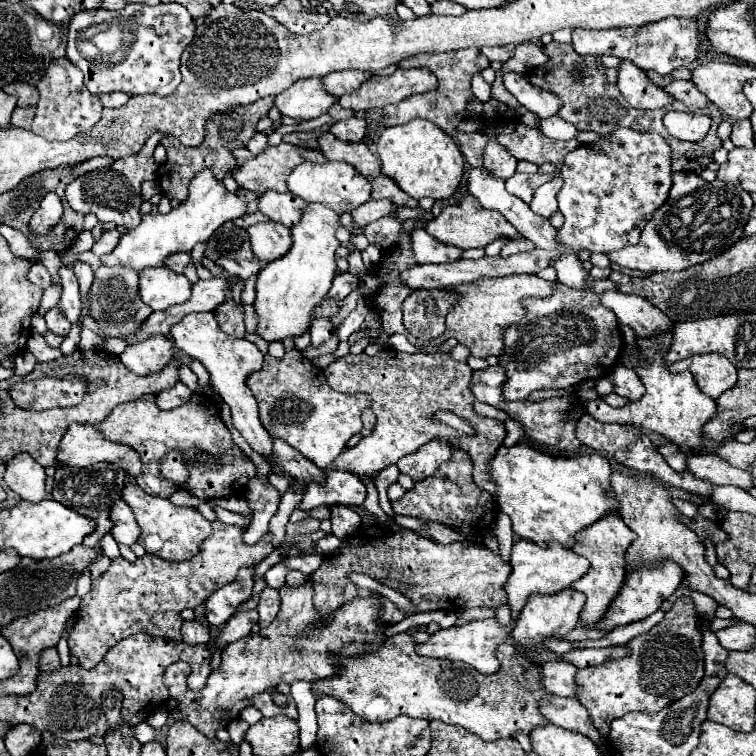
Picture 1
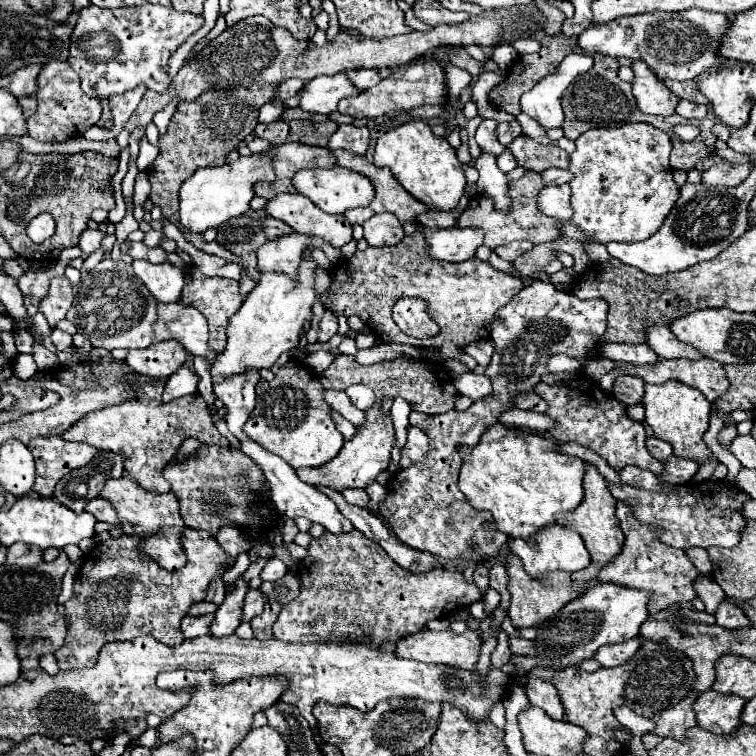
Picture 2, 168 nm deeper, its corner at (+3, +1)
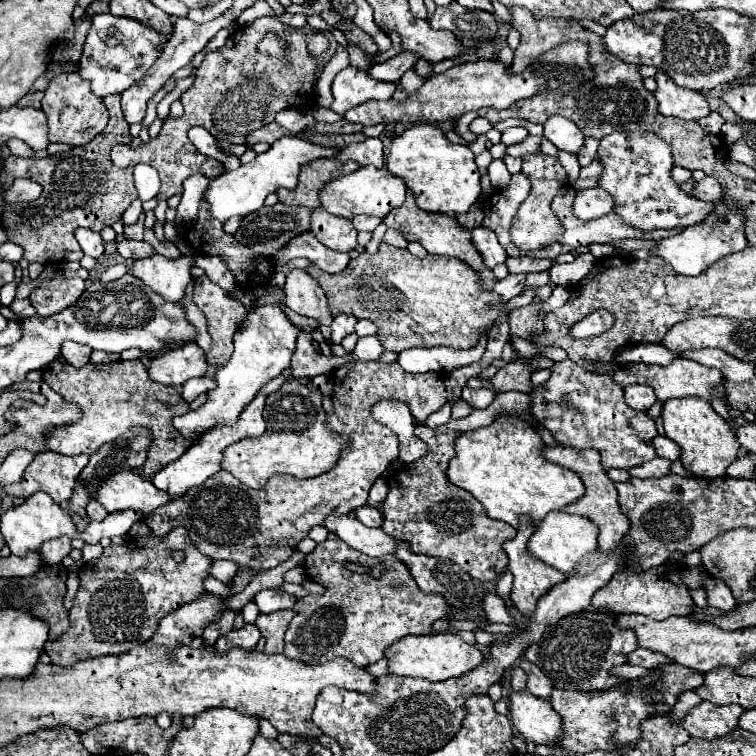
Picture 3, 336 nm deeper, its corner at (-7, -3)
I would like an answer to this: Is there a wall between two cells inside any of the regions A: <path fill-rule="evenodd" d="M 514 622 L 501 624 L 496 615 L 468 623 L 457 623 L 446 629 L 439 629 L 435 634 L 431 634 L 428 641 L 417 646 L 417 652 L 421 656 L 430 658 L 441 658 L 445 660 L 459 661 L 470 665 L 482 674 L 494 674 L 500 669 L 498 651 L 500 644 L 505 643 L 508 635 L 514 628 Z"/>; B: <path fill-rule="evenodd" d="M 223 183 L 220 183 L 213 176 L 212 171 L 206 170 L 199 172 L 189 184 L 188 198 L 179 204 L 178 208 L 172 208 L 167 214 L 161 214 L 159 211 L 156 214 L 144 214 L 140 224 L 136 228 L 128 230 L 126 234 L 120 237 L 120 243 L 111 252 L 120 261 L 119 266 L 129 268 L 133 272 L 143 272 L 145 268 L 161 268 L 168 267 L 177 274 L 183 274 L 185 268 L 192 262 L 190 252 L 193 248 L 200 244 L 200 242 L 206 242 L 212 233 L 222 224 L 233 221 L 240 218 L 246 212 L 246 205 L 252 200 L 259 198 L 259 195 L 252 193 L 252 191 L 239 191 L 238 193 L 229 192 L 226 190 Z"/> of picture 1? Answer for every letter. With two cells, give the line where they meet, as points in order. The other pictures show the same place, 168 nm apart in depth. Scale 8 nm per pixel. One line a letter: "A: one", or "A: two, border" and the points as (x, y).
A: one
B: two, border (189, 253), (184, 251), (173, 253), (164, 261), (166, 265)

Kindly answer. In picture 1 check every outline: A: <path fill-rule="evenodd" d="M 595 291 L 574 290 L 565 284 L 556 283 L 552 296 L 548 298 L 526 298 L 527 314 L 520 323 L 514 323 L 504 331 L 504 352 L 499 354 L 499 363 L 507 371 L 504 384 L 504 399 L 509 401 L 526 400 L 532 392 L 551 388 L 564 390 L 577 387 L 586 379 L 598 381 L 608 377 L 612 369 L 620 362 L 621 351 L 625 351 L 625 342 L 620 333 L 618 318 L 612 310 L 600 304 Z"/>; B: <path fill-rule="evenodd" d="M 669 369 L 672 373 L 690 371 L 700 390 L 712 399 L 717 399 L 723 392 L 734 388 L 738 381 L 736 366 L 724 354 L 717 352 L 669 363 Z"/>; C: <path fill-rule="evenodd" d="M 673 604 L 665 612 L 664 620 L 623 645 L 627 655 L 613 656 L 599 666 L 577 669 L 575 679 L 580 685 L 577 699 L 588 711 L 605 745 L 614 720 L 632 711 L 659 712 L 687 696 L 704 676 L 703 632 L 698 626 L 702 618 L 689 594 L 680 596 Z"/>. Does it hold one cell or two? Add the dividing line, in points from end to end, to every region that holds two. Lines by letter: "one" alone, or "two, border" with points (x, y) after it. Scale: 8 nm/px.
A: one
B: one
C: one

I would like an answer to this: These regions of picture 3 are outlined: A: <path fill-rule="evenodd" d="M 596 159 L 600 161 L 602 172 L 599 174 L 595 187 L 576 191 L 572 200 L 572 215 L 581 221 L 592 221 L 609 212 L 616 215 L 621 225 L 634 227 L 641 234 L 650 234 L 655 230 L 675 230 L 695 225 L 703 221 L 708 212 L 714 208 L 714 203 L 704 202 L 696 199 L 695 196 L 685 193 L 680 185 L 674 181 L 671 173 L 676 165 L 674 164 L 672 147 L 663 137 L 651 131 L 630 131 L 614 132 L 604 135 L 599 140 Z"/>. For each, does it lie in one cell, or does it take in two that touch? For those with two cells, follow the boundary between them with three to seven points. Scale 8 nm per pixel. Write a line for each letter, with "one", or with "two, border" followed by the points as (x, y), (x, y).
A: two, border (596, 185), (611, 197), (612, 211)

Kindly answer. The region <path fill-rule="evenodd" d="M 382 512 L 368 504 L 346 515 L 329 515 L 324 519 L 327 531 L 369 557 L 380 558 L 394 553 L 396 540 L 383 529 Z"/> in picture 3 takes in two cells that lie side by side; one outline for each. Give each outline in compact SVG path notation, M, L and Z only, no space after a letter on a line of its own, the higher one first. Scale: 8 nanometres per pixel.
M365 504L361 507L356 507L356 509L352 511L352 514L354 514L357 520L362 521L366 527L381 527L382 512L380 512L380 509L377 509L375 506Z
M354 514L329 515L324 519L327 531L369 557L380 558L394 553L396 540L381 528L366 527Z

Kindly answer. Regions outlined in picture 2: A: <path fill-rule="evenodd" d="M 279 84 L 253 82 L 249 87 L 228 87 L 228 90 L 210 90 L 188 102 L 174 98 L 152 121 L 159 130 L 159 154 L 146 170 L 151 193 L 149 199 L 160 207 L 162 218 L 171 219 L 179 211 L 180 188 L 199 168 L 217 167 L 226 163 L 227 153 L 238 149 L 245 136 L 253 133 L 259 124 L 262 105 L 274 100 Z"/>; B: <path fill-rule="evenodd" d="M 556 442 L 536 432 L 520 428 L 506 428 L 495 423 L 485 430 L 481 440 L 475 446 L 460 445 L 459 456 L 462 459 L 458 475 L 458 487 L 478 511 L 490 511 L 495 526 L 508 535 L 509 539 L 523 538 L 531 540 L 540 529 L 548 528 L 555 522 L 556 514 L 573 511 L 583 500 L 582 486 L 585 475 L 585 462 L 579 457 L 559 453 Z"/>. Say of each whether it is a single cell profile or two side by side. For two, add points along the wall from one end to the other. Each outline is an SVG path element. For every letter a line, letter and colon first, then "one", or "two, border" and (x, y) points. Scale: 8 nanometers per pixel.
A: two, border (178, 102), (167, 129), (163, 134), (160, 134)
B: one

